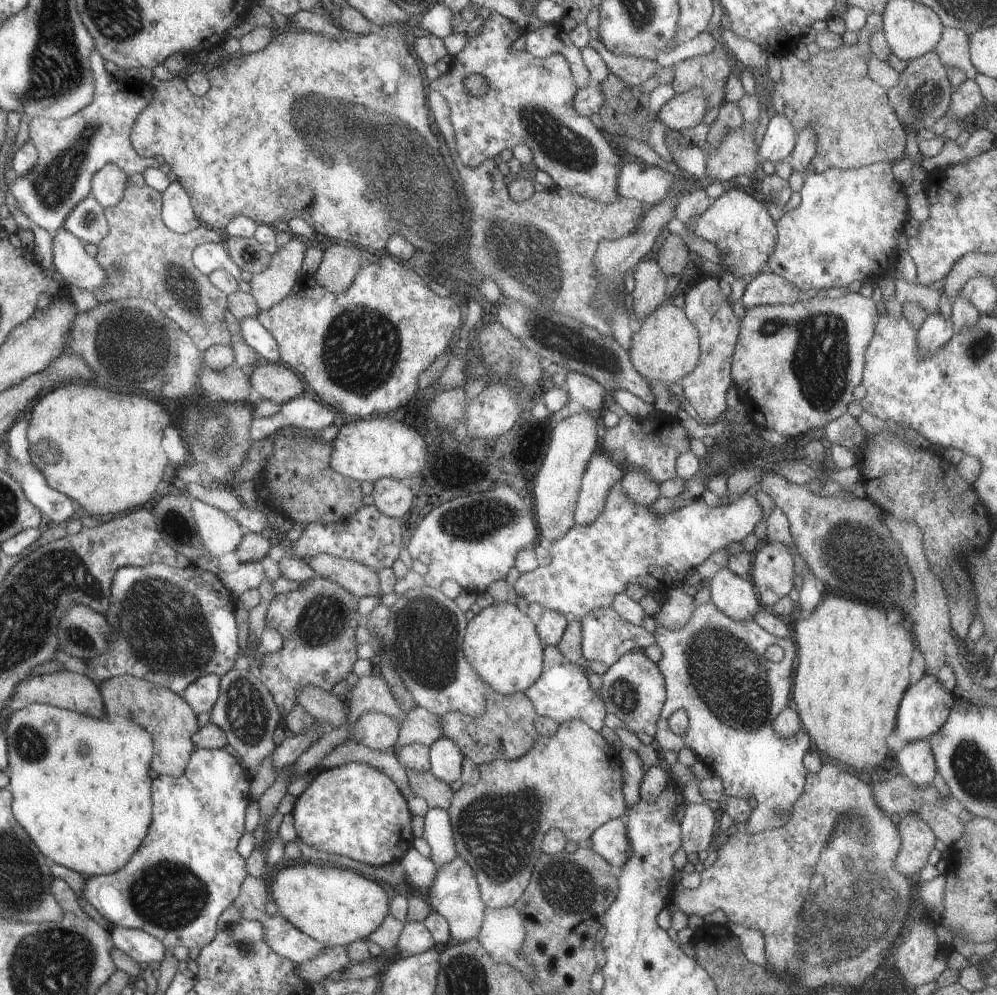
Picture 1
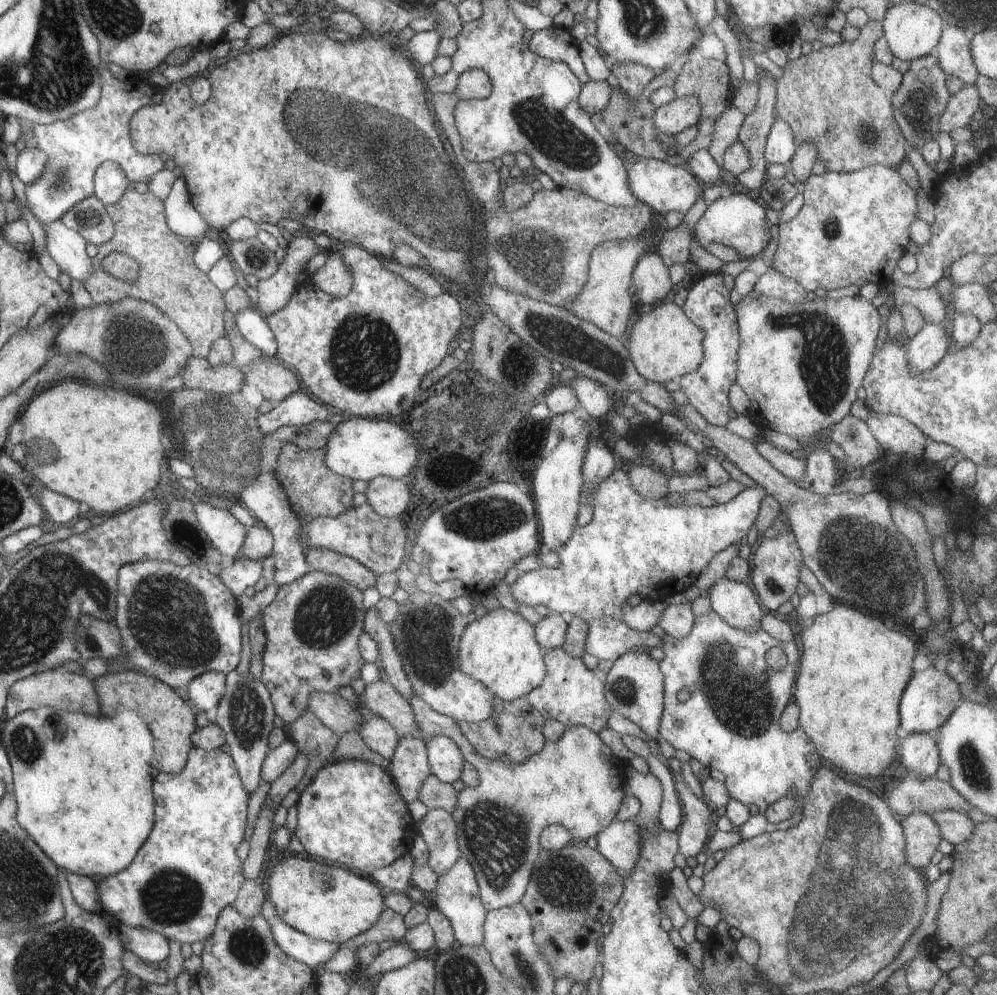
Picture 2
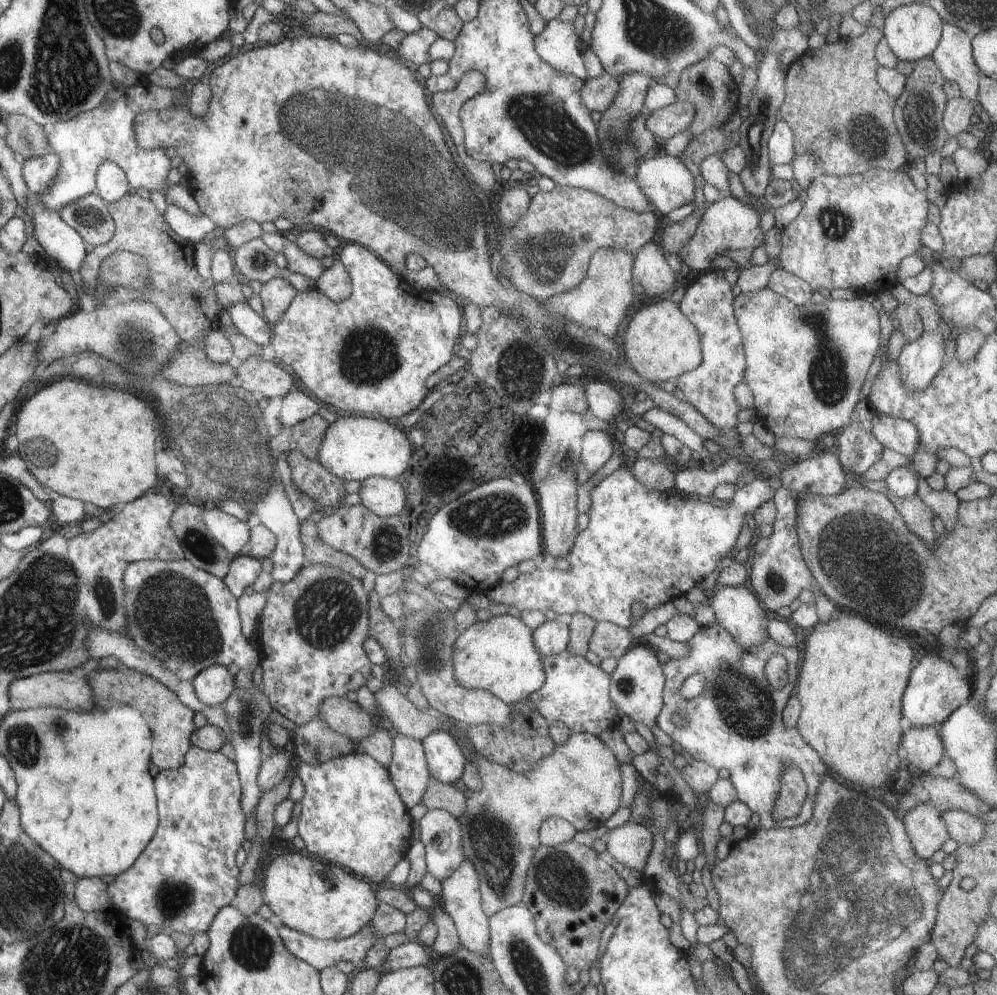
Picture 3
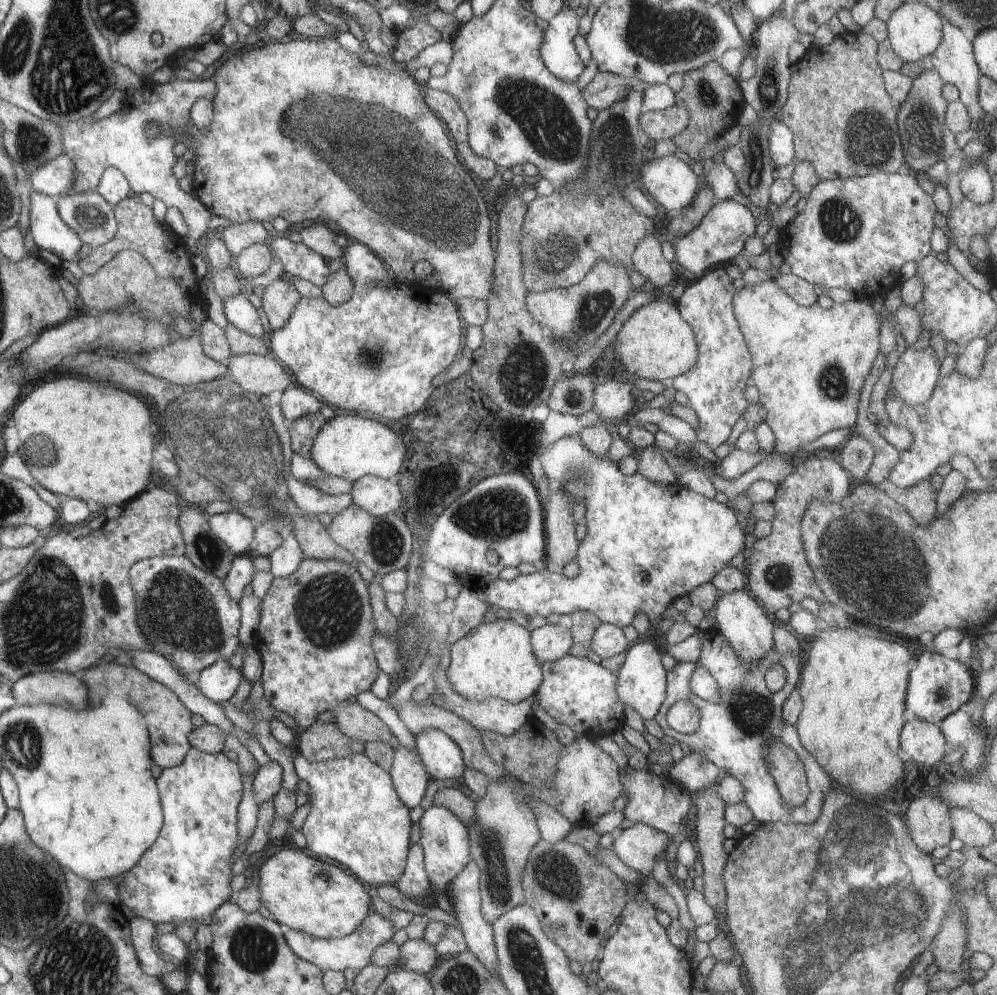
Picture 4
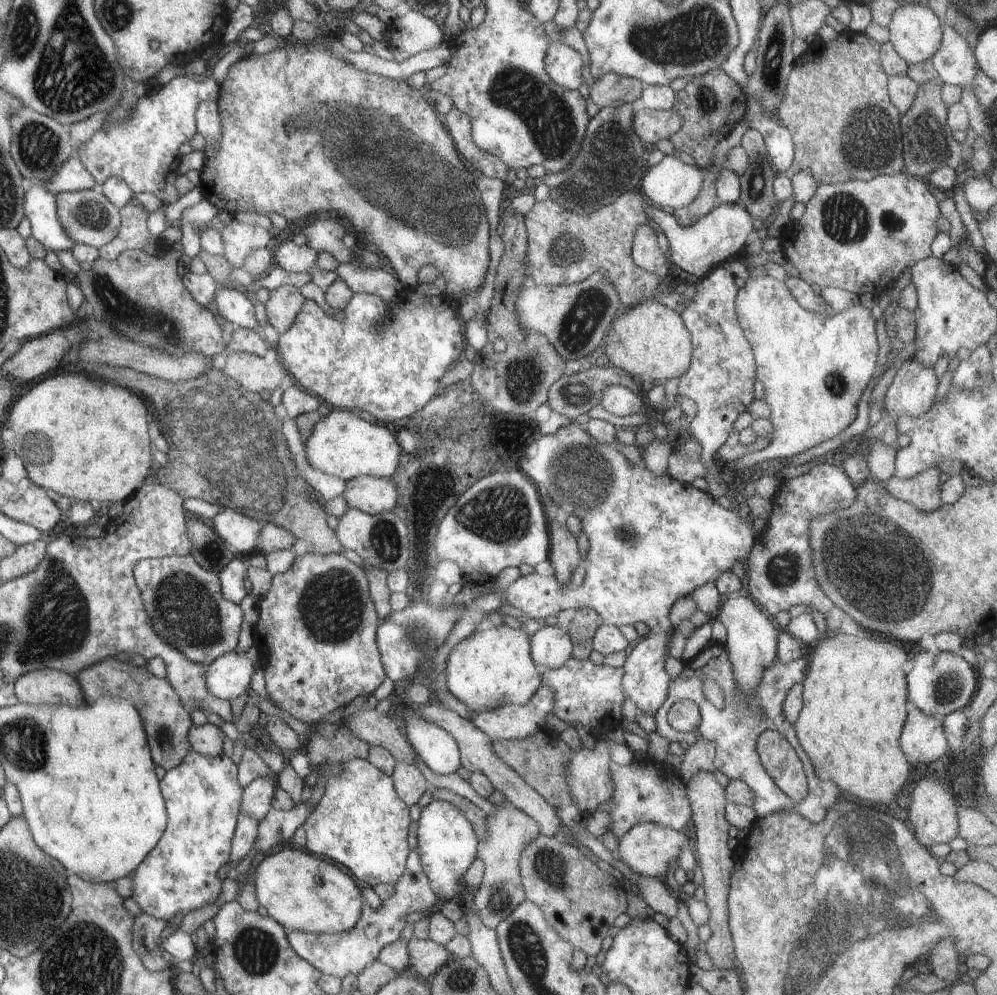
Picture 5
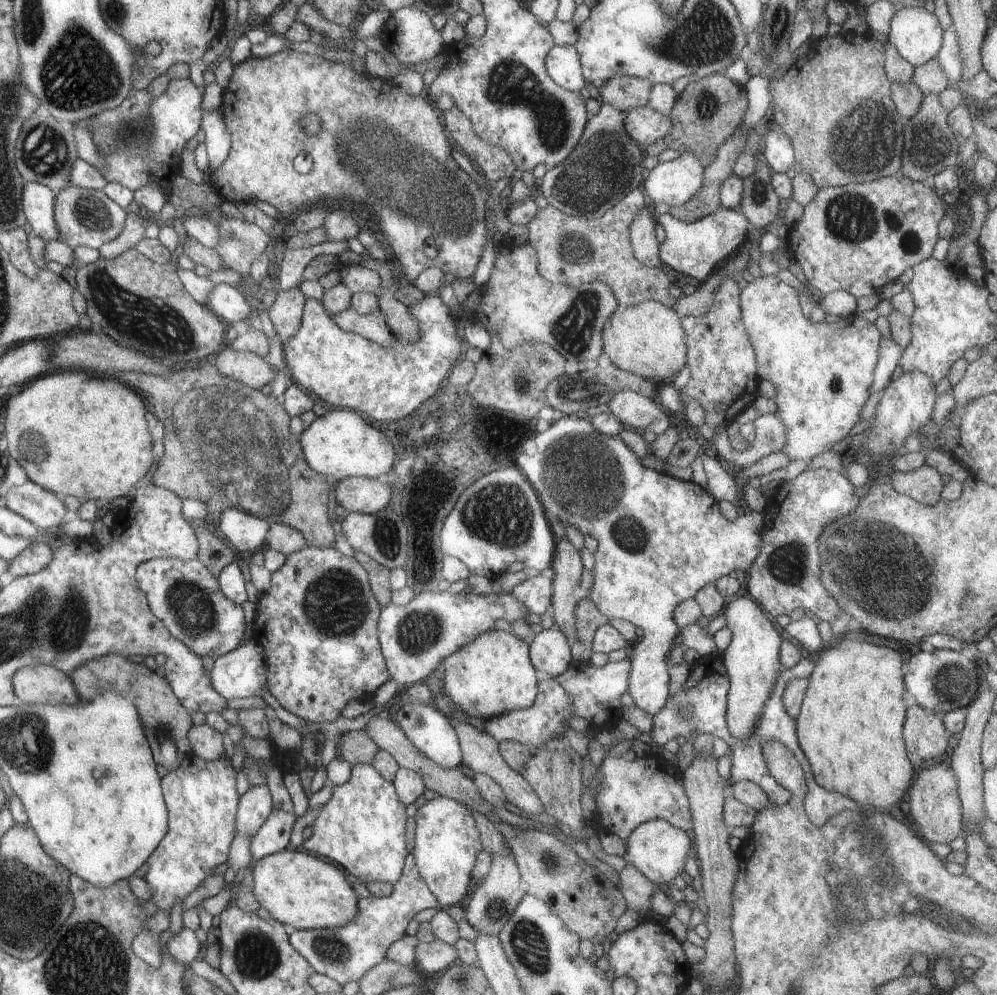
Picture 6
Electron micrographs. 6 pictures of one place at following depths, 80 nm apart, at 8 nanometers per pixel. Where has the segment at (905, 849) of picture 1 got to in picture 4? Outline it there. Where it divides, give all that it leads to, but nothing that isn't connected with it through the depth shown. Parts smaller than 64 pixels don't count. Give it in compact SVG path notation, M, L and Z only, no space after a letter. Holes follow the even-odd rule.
M930 791L921 792L905 814L905 822L916 846L930 854L938 846L947 846L953 838L949 806Z

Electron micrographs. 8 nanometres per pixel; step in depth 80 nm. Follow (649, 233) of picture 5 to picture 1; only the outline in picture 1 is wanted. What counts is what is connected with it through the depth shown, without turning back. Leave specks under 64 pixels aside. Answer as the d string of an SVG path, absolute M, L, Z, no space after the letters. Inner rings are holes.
M642 260L634 269L634 292L632 292L632 312L637 321L648 318L656 308L669 301L666 296L667 278L666 274L660 270L657 260Z

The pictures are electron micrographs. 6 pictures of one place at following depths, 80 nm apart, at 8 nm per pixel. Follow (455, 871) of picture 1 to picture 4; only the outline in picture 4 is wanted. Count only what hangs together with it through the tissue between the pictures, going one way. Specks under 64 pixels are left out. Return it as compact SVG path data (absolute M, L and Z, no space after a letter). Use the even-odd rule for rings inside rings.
M472 860L449 886L447 897L454 906L454 916L461 924L460 930L465 936L468 950L475 955L477 959L492 975L498 975L499 978L499 960L497 959L495 945L495 931L491 922L484 918L482 910L482 883L480 882L481 868Z

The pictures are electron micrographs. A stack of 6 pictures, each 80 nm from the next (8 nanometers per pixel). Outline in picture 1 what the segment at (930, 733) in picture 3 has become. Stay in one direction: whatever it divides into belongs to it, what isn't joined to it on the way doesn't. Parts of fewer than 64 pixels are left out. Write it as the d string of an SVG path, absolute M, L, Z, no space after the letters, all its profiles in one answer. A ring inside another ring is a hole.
M926 738L908 742L895 758L900 765L900 774L906 776L914 786L926 788L933 783L937 768Z

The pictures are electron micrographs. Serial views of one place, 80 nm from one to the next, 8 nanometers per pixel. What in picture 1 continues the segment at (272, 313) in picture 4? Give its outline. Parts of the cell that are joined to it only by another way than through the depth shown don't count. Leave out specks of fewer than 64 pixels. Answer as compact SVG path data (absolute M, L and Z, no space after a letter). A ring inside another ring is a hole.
M298 238L277 247L270 256L270 264L264 272L254 274L250 280L250 293L259 310L269 310L282 302L298 278L301 278L306 244Z

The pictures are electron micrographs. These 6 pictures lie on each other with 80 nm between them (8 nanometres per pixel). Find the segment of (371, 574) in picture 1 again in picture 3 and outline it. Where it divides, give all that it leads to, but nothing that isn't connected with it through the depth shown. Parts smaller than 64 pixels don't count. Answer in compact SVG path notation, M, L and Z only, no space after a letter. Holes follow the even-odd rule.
M303 520L300 524L301 542L303 545L303 552L306 559L311 564L322 564L322 566L332 566L332 568L340 568L342 572L348 572L363 580L367 573L367 568L362 563L355 560L352 556L344 554L338 550L334 550L328 544L324 544L318 538L318 528L316 522L312 520Z

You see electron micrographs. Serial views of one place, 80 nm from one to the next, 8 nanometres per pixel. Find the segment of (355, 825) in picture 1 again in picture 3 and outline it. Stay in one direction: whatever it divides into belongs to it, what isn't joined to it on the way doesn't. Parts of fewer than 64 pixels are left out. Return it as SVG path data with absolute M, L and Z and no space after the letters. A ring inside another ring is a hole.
M353 753L337 757L318 766L302 762L298 766L298 777L306 788L302 804L302 814L298 819L298 835L306 844L306 850L322 860L342 866L353 874L368 878L368 882L381 885L388 872L404 859L410 844L410 814L404 802L392 786L388 769L365 753Z

